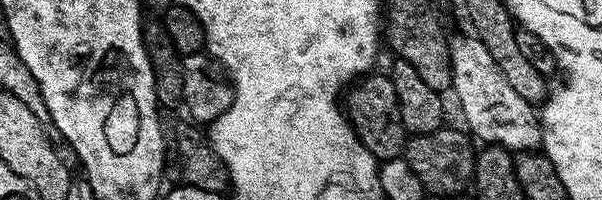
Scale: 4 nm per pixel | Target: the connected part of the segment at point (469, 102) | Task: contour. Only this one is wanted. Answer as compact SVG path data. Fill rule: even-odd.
M474 34L451 36L451 88L459 99L463 120L468 124L472 137L480 136L487 144L499 144L512 154L534 152L542 145L544 131L536 109L505 79L505 74L497 70L493 54L485 50L482 42Z

